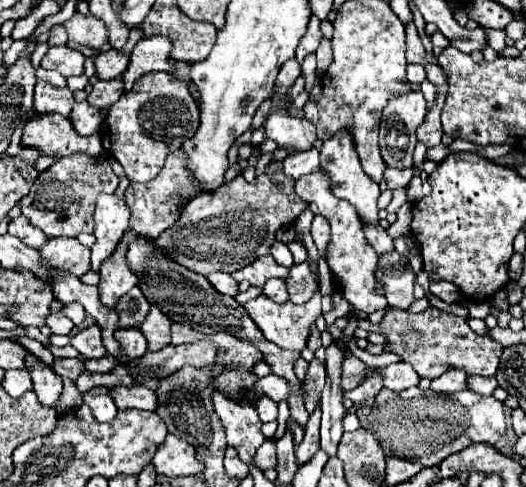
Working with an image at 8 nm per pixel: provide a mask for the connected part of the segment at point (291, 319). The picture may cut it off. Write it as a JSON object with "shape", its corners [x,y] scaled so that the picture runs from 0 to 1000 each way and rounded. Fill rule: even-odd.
{"shape":[[[603,593],[599,606],[576,622],[576,626],[561,626],[553,618],[530,626],[523,618],[515,618],[511,610],[504,610],[500,602],[477,618],[470,618],[462,630],[470,634],[473,651],[485,659],[485,667],[500,680],[500,688],[519,700],[523,708],[530,708],[534,717],[561,717],[561,721],[576,721],[591,684],[591,667],[603,659],[603,651],[610,647],[610,598]]]}

